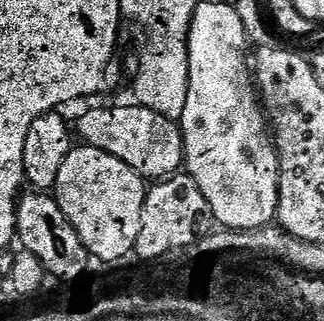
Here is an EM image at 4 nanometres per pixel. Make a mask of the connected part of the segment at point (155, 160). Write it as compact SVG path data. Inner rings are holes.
M137 102L129 103L119 108L94 108L84 113L78 120L78 128L76 124L77 139L79 136L83 145L99 148L112 154L112 158L120 158L120 162L128 162L128 166L147 182L179 175L186 159L179 121L164 118L164 114L156 114L156 110L148 110Z

